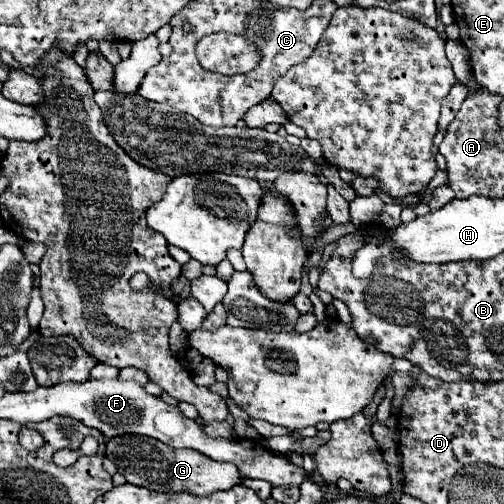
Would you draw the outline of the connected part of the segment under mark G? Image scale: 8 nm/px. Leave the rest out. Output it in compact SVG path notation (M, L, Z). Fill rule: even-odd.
M127 434L107 440L107 458L117 466L117 472L125 476L127 482L145 486L157 492L193 492L197 496L207 496L217 490L233 488L241 482L241 476L233 464L213 462L197 450L173 450L155 438Z

